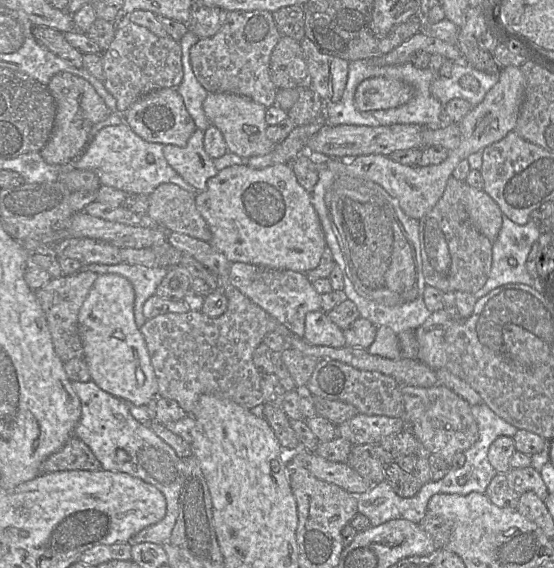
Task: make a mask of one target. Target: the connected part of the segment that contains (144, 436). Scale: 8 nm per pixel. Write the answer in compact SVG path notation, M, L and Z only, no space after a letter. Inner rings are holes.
M92 380L73 381L72 387L81 403L81 415L73 435L90 448L103 470L123 472L137 477L156 487L166 499L164 518L138 532L129 540L129 543L131 546L144 542L163 545L170 538L179 513L182 459L149 428L147 423L140 423L133 418L124 400L102 390ZM117 449L122 449L127 453L125 461L117 459Z

